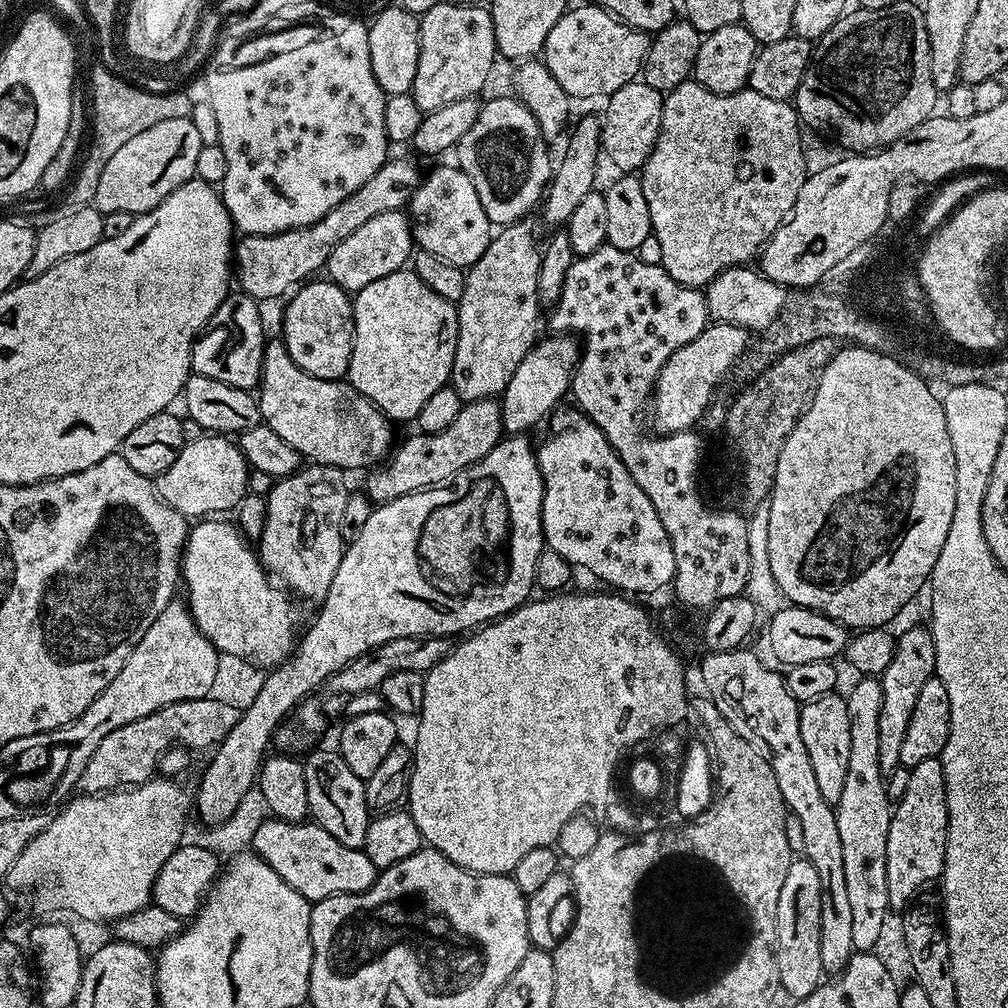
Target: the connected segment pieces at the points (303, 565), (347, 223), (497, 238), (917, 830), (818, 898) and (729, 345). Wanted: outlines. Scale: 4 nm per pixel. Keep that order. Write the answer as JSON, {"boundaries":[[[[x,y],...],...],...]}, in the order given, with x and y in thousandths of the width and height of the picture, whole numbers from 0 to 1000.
{"boundaries":[[[[307,459],[299,463],[297,468],[275,475],[274,480],[266,488],[266,505],[262,508],[262,529],[256,539],[258,559],[271,572],[279,571],[302,595],[311,595],[313,601],[321,598],[327,585],[327,577],[331,577],[331,569],[335,569],[335,558],[339,558],[343,539],[339,534],[339,509],[344,500],[347,483],[343,477],[342,465],[330,464],[327,461]]],[[[405,155],[388,156],[382,160],[366,181],[358,185],[347,196],[343,196],[327,212],[313,222],[304,226],[292,226],[287,230],[274,230],[270,234],[241,235],[242,239],[232,246],[232,274],[238,277],[237,285],[255,299],[263,300],[269,294],[289,291],[295,284],[313,275],[322,265],[332,242],[345,236],[357,224],[379,211],[394,209],[397,202],[397,188],[412,188],[419,179],[419,171]]],[[[523,221],[499,223],[482,244],[478,256],[463,267],[460,275],[460,290],[452,306],[452,350],[448,360],[446,383],[455,391],[457,398],[485,397],[499,390],[506,379],[506,371],[514,367],[514,359],[533,340],[532,316],[538,313],[538,305],[532,291],[532,277],[535,274],[538,246],[532,243],[532,234],[523,226]]],[[[919,752],[911,760],[900,763],[901,775],[897,787],[887,798],[883,823],[879,831],[879,887],[882,902],[897,903],[914,888],[912,886],[924,873],[932,874],[937,868],[938,835],[940,834],[940,801],[938,800],[938,776],[937,765],[930,752]]],[[[787,852],[780,867],[780,875],[776,875],[772,887],[770,931],[768,934],[769,971],[786,987],[787,993],[799,992],[815,975],[815,961],[812,946],[812,923],[815,915],[813,904],[816,898],[812,863],[808,863],[808,859],[804,859],[802,853]]],[[[708,319],[702,322],[702,324],[699,325],[698,329],[694,331],[692,335],[687,337],[681,343],[675,344],[673,347],[669,349],[669,351],[665,353],[660,363],[658,363],[657,367],[655,368],[653,376],[651,377],[651,382],[648,385],[647,400],[645,403],[645,409],[647,405],[647,421],[649,423],[648,428],[652,432],[667,432],[673,429],[684,428],[687,424],[690,423],[688,421],[695,415],[698,407],[701,405],[710,381],[713,379],[714,375],[718,371],[721,372],[725,368],[725,364],[728,360],[730,353],[732,353],[734,350],[740,347],[741,344],[740,334],[742,334],[741,328],[735,323],[731,323],[729,321],[723,321],[722,319]]]]}

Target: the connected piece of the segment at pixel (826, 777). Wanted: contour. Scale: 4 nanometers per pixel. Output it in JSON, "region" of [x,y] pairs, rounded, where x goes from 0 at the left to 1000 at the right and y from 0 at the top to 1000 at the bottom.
{"region":[[[820,687],[815,692],[797,699],[794,703],[794,723],[800,748],[804,748],[804,761],[812,775],[812,788],[815,788],[815,792],[827,800],[835,792],[835,780],[839,780],[839,764],[843,760],[843,708],[840,693],[829,687]]]}

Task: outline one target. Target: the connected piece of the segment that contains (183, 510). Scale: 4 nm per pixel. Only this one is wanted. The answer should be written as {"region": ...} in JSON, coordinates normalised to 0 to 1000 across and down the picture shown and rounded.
{"region":[[[203,431],[195,438],[184,439],[183,445],[173,454],[173,462],[154,473],[155,489],[164,500],[168,500],[180,513],[210,514],[215,510],[226,510],[238,500],[246,488],[248,461],[237,439],[230,440],[225,432]]]}

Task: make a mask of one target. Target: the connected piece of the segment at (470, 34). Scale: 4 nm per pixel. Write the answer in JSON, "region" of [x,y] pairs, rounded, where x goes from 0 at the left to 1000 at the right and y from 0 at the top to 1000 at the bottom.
{"region":[[[434,4],[415,20],[415,69],[407,94],[424,113],[463,95],[471,96],[472,90],[484,79],[488,59],[493,59],[492,39],[488,13],[483,7],[467,8],[464,4]]]}

